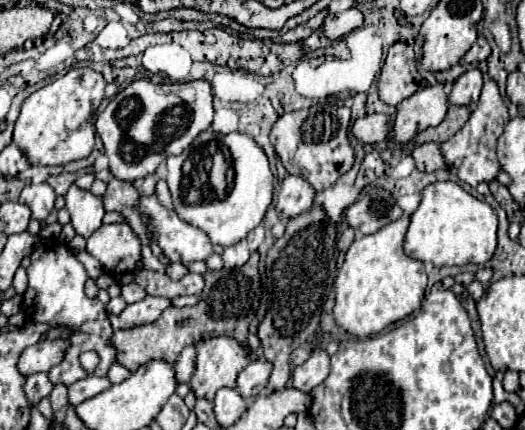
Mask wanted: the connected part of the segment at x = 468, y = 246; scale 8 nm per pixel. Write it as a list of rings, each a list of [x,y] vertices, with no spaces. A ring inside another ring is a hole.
[[[436,182],[436,184],[430,184],[422,192],[422,202],[420,202],[418,210],[412,214],[412,220],[408,226],[404,252],[414,260],[432,262],[434,266],[486,264],[488,260],[492,260],[492,256],[496,252],[496,244],[498,244],[496,228],[498,228],[496,212],[486,202],[480,202],[478,198],[474,198],[472,194],[462,190],[456,182]]]

